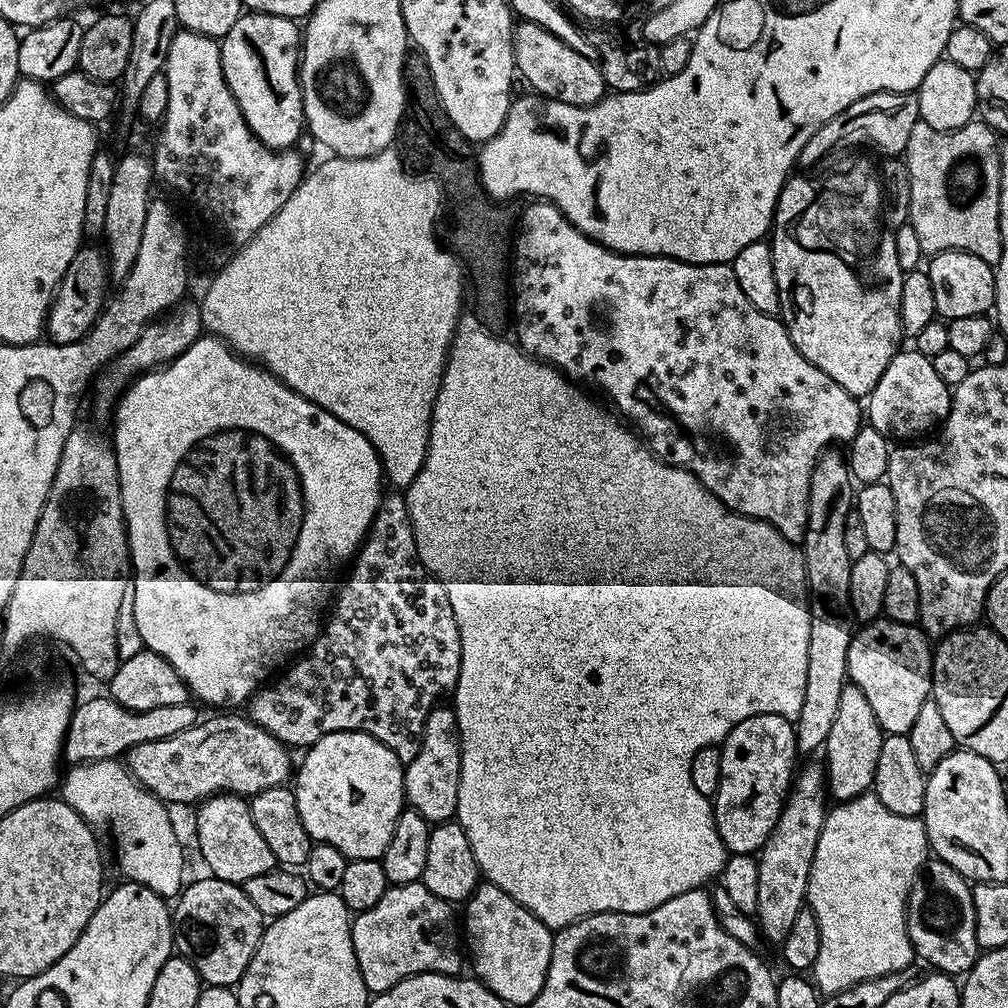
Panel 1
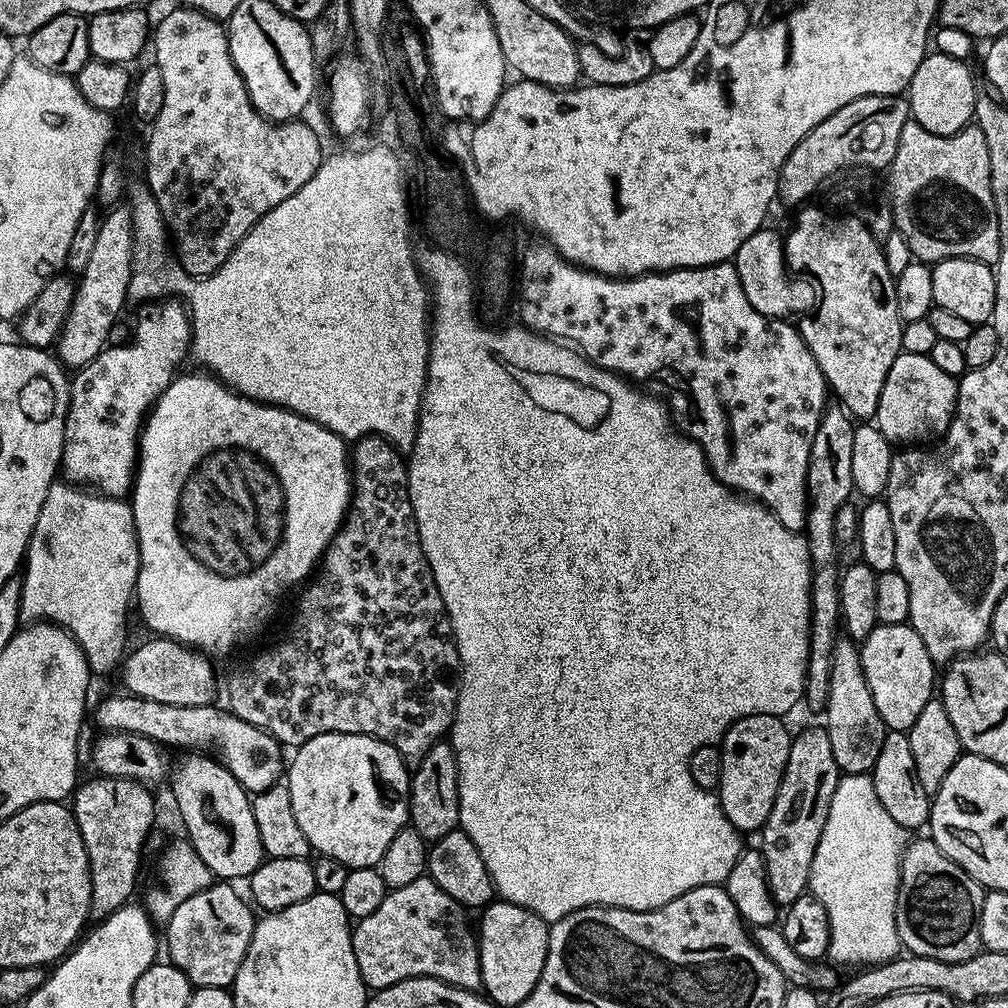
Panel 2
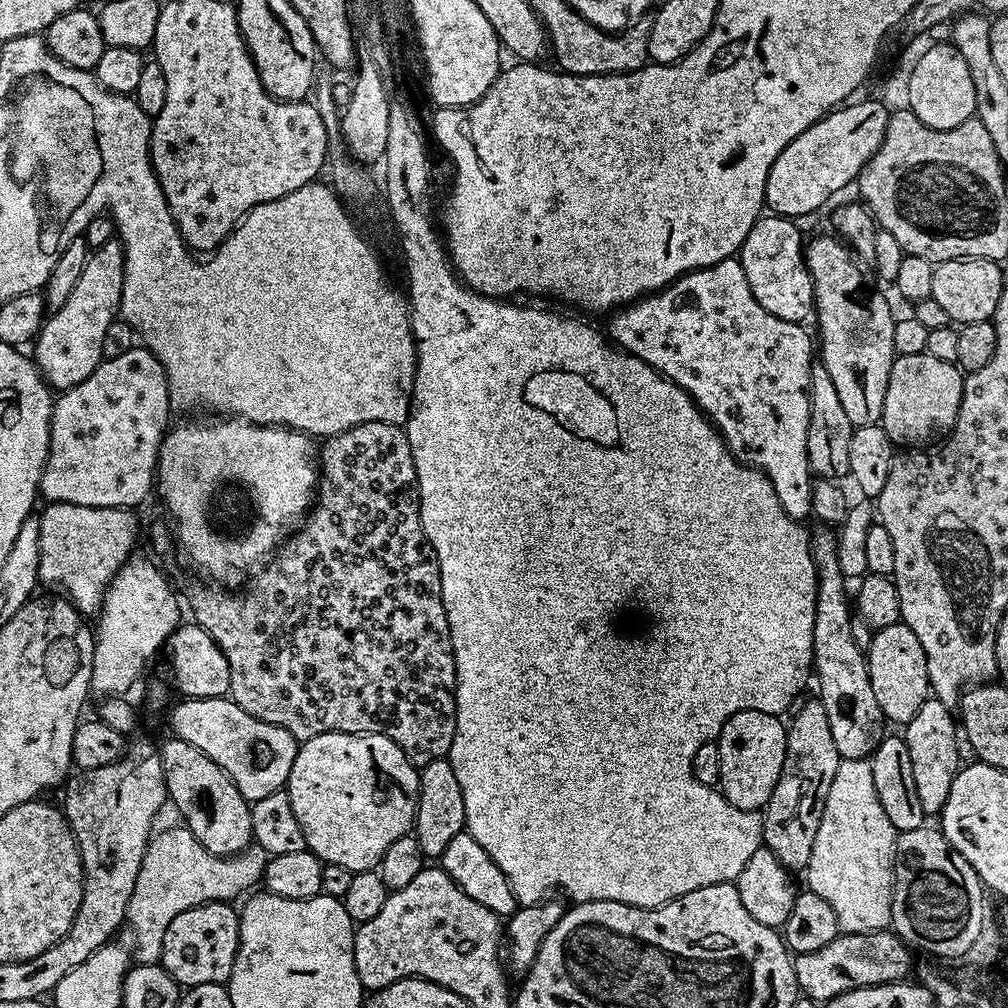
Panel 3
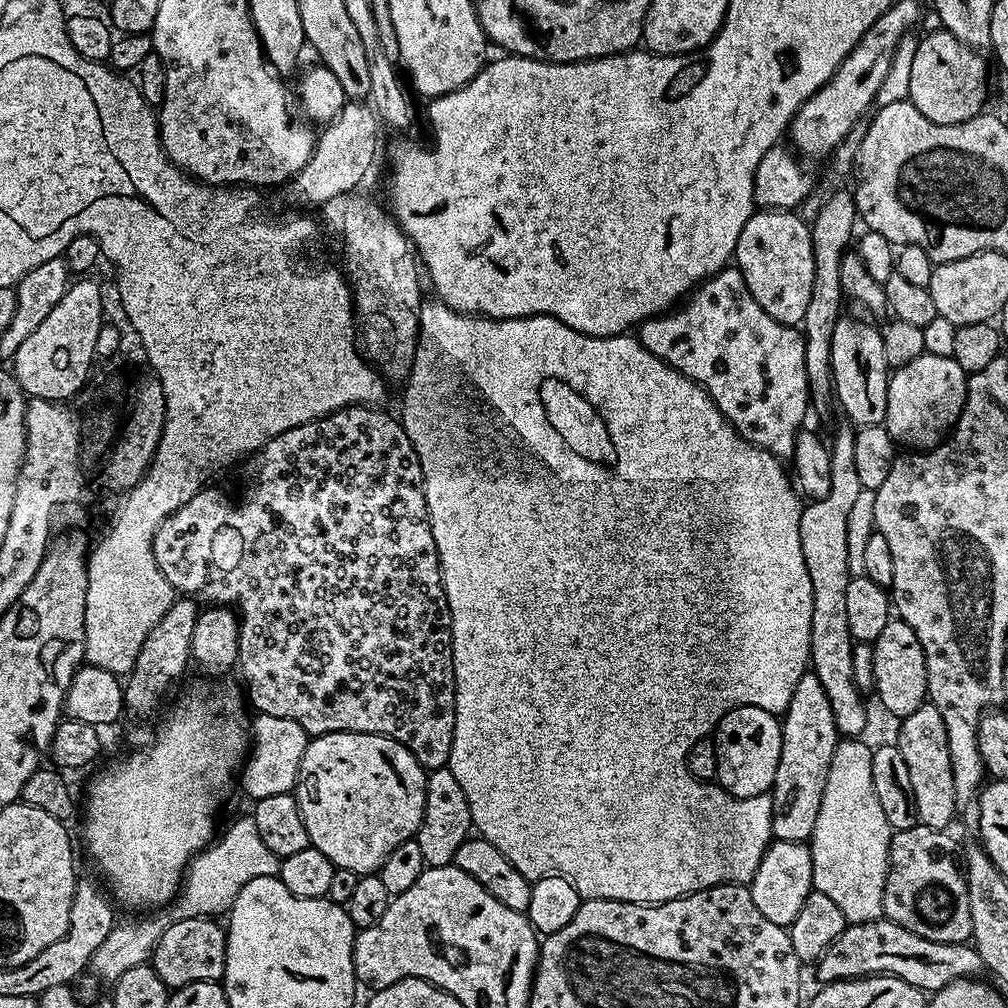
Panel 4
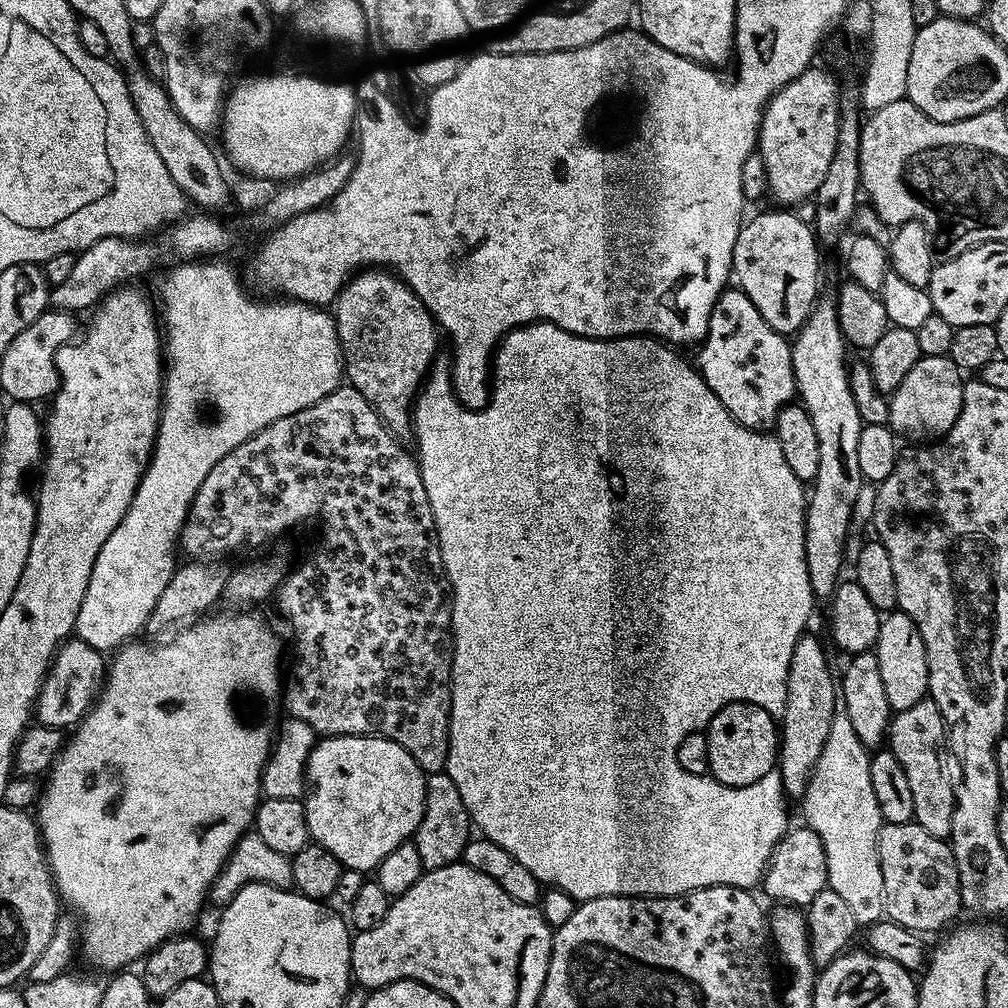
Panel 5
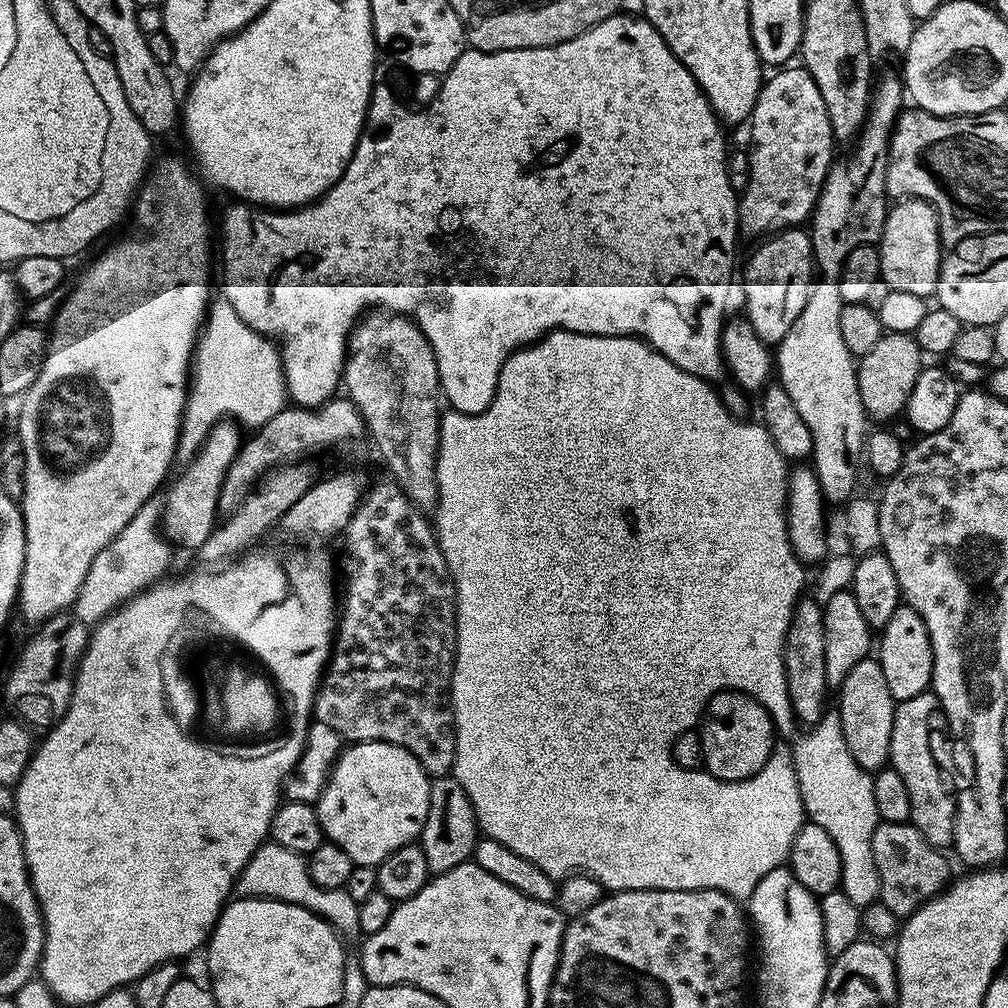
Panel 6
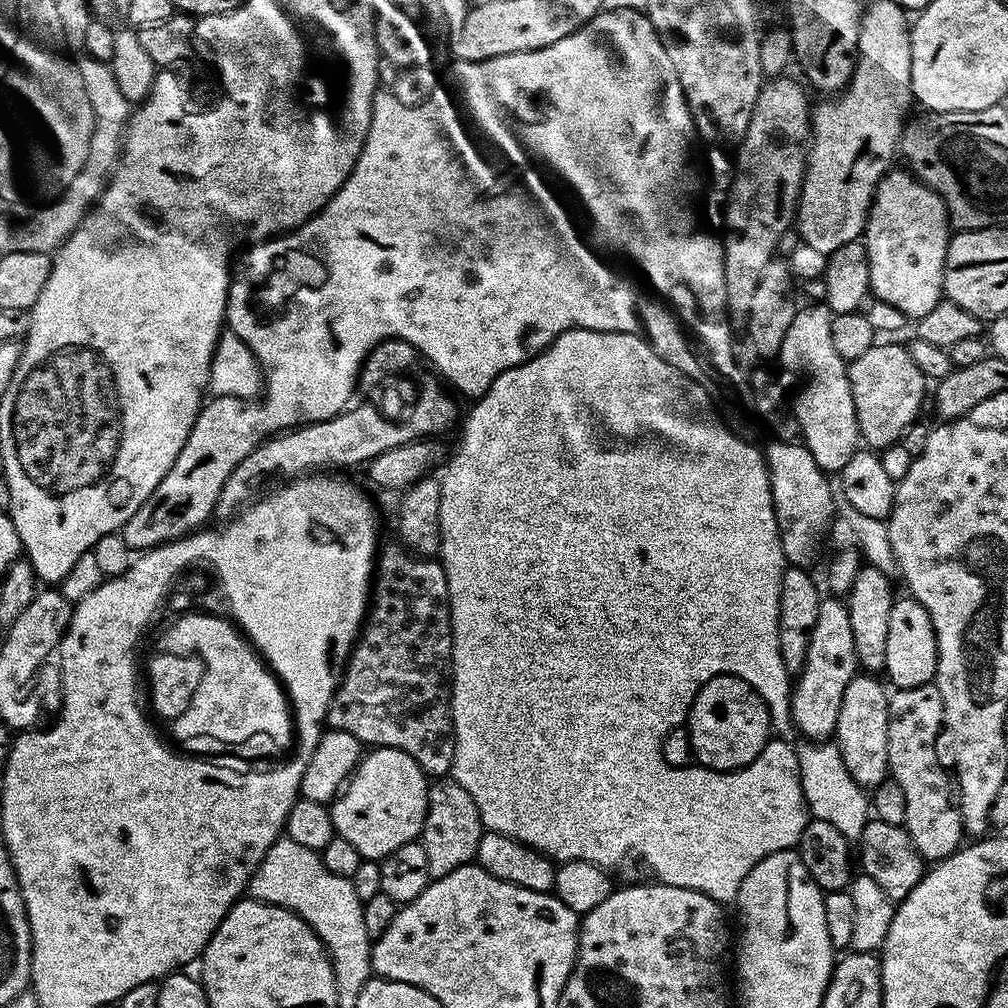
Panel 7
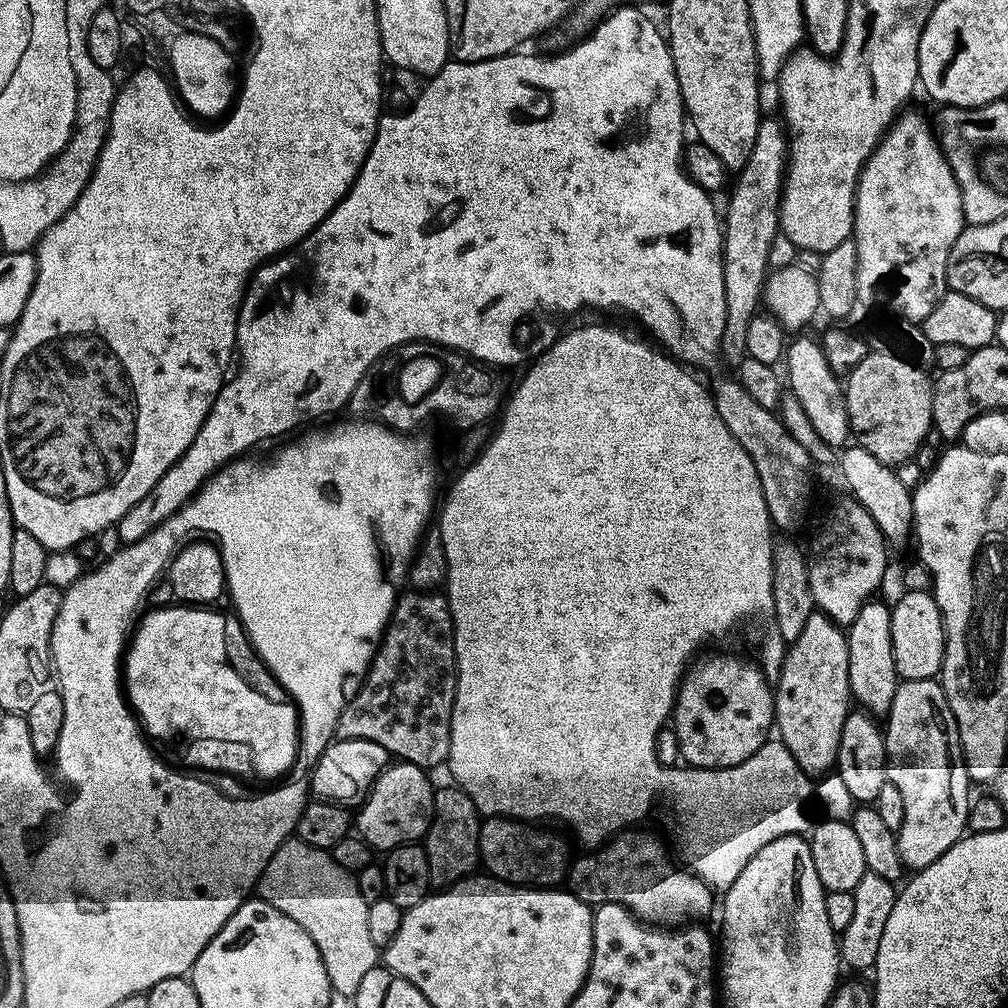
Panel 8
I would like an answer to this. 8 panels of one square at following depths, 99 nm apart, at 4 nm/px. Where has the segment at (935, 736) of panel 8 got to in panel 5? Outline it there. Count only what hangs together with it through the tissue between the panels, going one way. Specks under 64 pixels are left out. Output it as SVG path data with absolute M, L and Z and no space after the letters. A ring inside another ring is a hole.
M926 694L918 702L897 707L890 722L890 742L888 756L906 774L906 783L910 786L910 798L914 798L912 820L920 825L930 838L945 842L952 839L952 819L958 806L956 788L942 765L936 764L936 752L932 749L932 735L936 727L941 727L942 717L935 696Z

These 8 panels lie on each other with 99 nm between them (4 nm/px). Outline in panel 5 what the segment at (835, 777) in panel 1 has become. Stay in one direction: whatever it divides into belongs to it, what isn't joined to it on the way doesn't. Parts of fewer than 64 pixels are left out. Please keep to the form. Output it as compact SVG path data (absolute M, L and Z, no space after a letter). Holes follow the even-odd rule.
M817 299L812 306L812 313L808 315L808 320L800 327L799 332L795 333L791 345L798 400L814 424L819 445L818 474L806 500L804 532L810 545L810 563L813 569L817 573L828 572L835 566L836 559L841 559L842 541L851 526L851 510L854 509L854 502L857 501L859 488L866 482L862 469L858 466L858 440L862 421L858 414L858 406L854 406L854 394L850 390L848 381L850 364L849 361L844 361L846 341L838 326L835 299Z

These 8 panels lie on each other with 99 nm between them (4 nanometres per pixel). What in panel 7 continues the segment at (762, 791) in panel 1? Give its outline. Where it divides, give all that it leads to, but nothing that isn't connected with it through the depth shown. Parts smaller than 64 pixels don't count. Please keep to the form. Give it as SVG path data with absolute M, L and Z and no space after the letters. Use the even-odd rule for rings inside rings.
M715 676L694 698L686 721L688 737L692 743L695 763L701 768L711 768L714 772L734 772L745 768L758 758L758 754L770 743L770 713L762 698L742 678L737 676Z

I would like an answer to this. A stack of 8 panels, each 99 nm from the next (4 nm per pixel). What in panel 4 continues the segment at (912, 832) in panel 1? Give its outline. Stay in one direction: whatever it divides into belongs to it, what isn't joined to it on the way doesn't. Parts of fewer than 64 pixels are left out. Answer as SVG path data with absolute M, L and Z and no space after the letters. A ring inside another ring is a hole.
M866 746L861 752L852 752L848 760L832 760L810 841L812 886L838 905L849 924L866 923L884 916L888 847L893 831L886 822L886 814L882 814L878 794L874 794L872 748Z

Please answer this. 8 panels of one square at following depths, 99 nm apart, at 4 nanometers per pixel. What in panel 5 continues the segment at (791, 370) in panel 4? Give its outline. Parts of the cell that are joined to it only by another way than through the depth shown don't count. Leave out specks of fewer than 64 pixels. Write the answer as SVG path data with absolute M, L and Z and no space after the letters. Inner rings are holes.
M738 286L725 288L718 298L714 310L710 314L708 333L699 345L695 367L701 378L714 390L718 402L726 406L726 410L742 426L752 428L756 432L768 432L775 429L776 419L784 407L797 399L796 379L794 378L794 362L792 361L792 345L789 337L783 332L774 330L762 314L758 314L758 306L746 298L746 294Z

